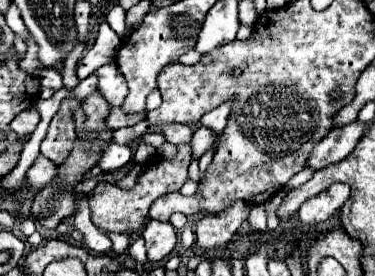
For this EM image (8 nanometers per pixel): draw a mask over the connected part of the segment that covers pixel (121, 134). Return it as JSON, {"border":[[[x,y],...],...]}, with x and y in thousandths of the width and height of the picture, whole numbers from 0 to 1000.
{"border":[[[376,438],[376,446],[365,446],[360,460],[312,467],[312,475],[307,475],[307,511],[312,511],[312,518],[349,518],[349,511],[371,504],[381,482],[392,482],[392,438]]]}

